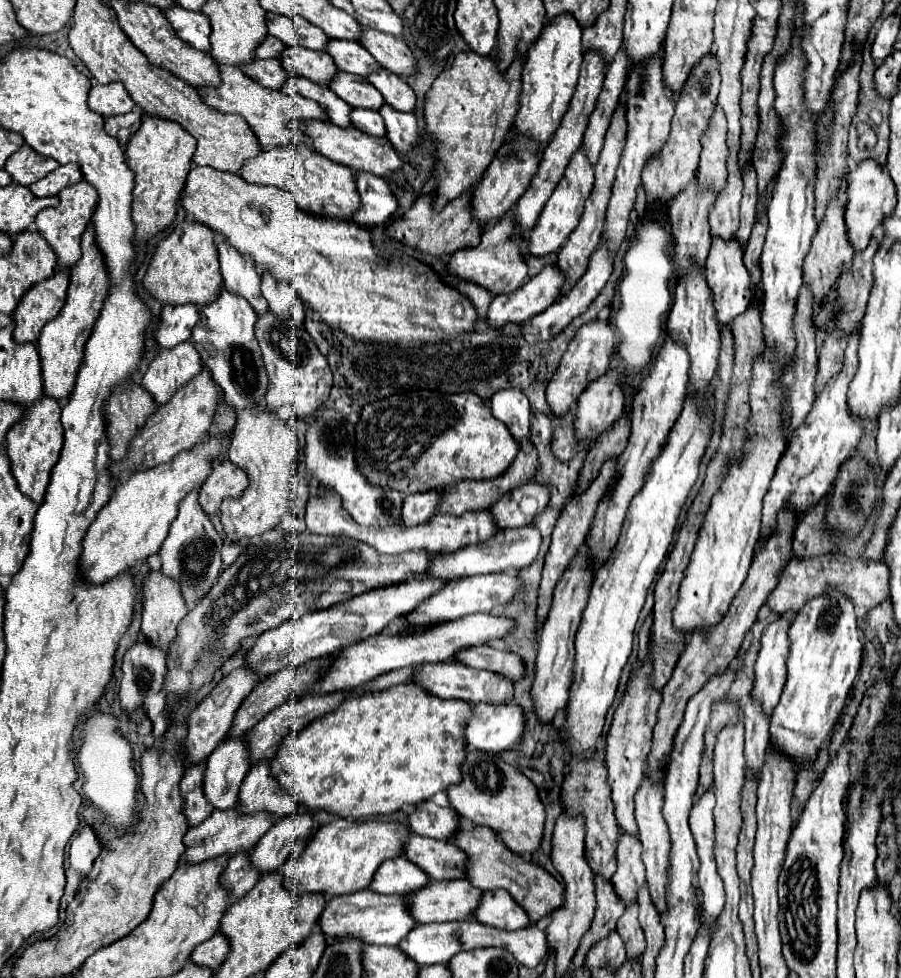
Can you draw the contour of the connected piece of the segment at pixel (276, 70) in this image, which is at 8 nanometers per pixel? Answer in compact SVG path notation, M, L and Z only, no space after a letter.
M254 59L248 65L238 65L250 79L260 83L262 87L270 89L282 89L290 73L282 67L280 59Z

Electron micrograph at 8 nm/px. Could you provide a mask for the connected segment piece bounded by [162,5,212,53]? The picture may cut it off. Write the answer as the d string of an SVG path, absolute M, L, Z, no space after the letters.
M172 5L166 11L162 11L164 17L170 21L174 31L180 35L182 41L192 45L198 51L208 53L210 51L210 19L204 13L194 13L188 9L182 9L180 5Z

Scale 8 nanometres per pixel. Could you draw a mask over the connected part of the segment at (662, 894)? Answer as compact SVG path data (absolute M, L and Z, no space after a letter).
M644 777L642 787L636 793L636 823L640 829L642 863L646 867L646 885L658 913L666 911L666 853L670 853L670 835L668 835L666 821L662 817L662 801L664 801L664 787Z

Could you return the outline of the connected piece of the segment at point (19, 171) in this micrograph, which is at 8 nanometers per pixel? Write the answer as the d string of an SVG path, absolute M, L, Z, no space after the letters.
M22 145L22 149L18 149L18 153L14 153L8 161L6 161L6 171L12 175L12 179L24 187L36 183L38 179L44 179L48 173L52 173L60 163L38 155L32 147Z

